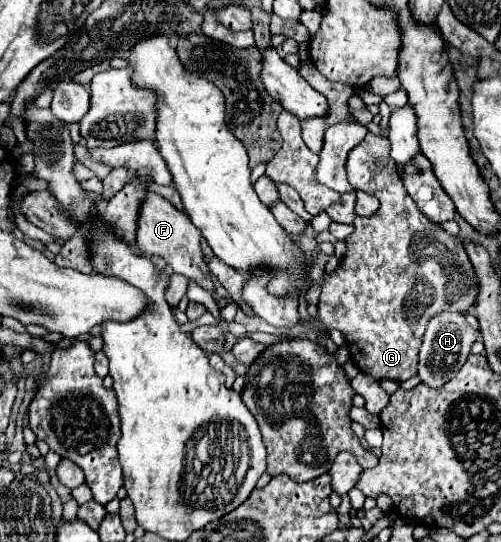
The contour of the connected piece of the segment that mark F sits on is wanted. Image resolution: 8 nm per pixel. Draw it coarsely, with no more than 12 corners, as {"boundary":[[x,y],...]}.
{"boundary":[[151,193],[137,247],[215,293],[201,233],[189,215]]}

